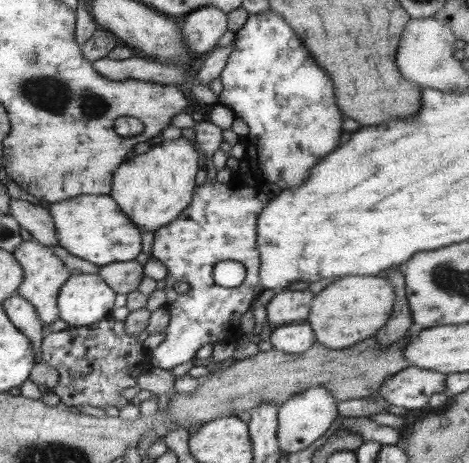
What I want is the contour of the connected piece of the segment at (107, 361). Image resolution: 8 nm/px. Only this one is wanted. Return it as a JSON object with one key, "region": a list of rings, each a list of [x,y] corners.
{"region":[[[112,316],[91,326],[67,327],[58,332],[46,332],[41,349],[41,360],[58,370],[59,380],[53,392],[64,406],[99,406],[104,409],[116,406],[119,410],[127,404],[138,405],[149,397],[156,397],[148,390],[141,390],[131,400],[123,397],[125,388],[133,388],[137,377],[152,366],[149,350],[139,343],[138,336],[129,335],[123,321]]]}

